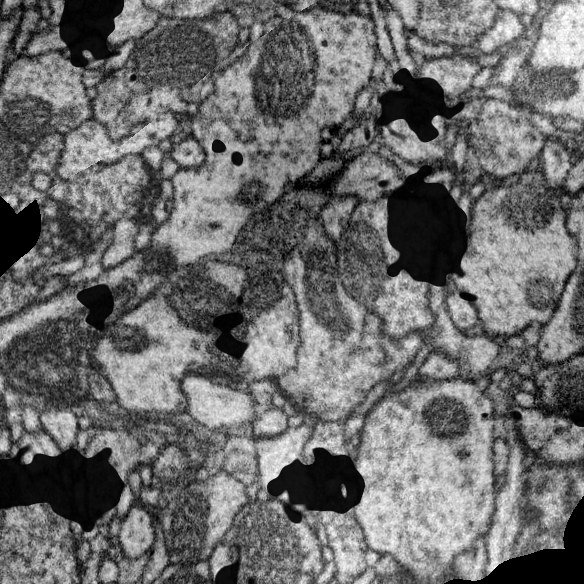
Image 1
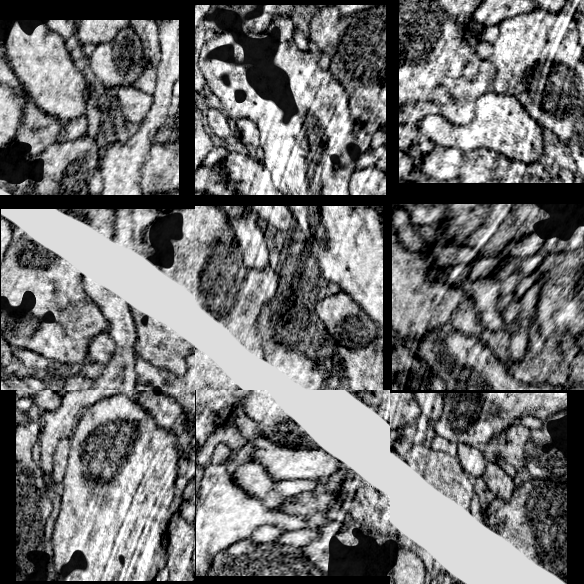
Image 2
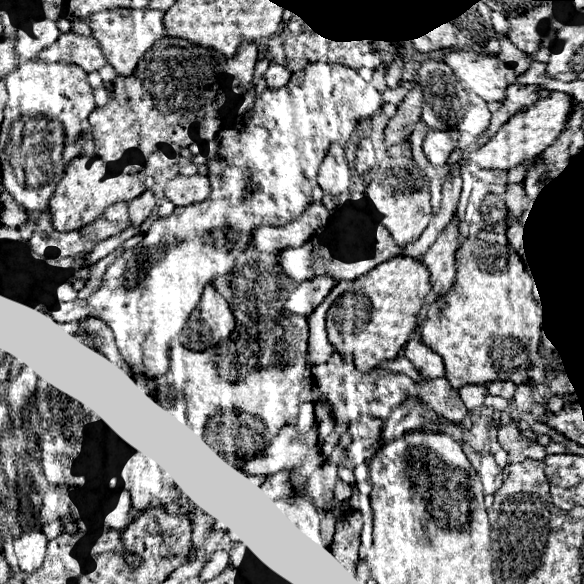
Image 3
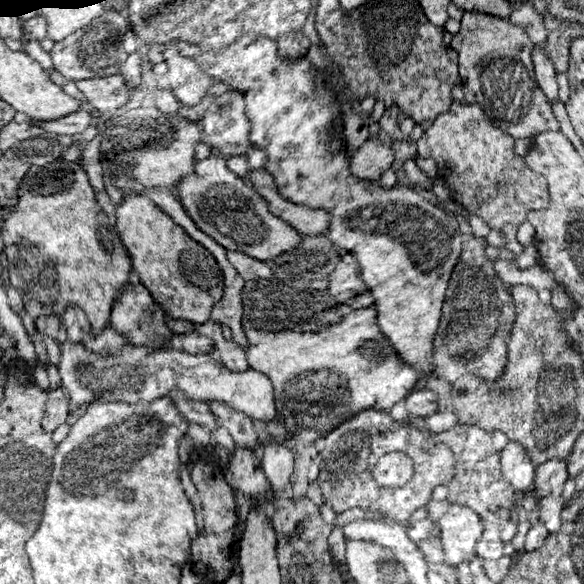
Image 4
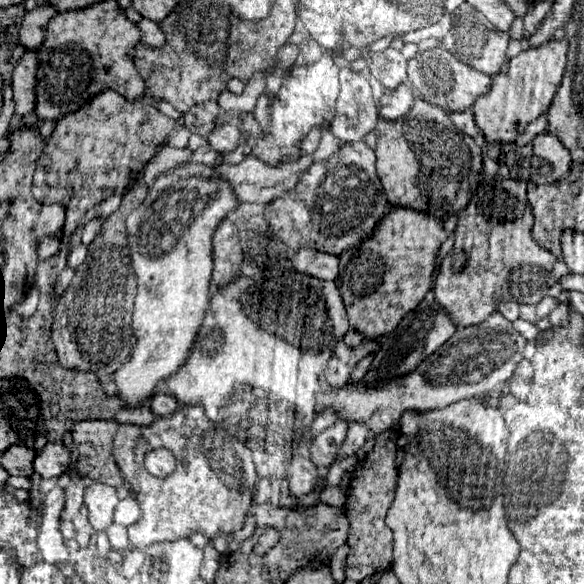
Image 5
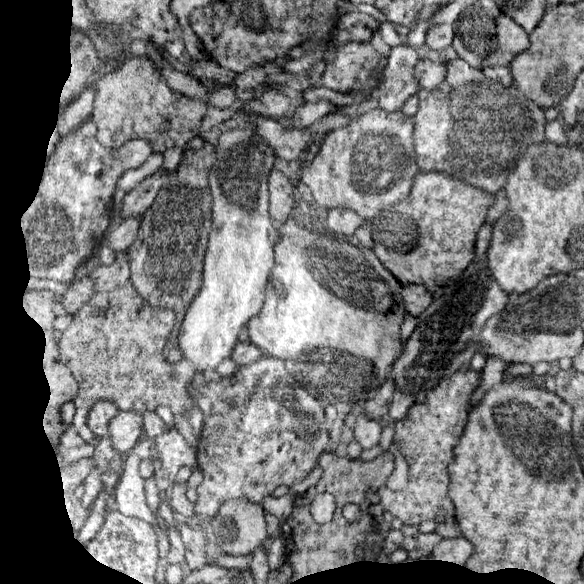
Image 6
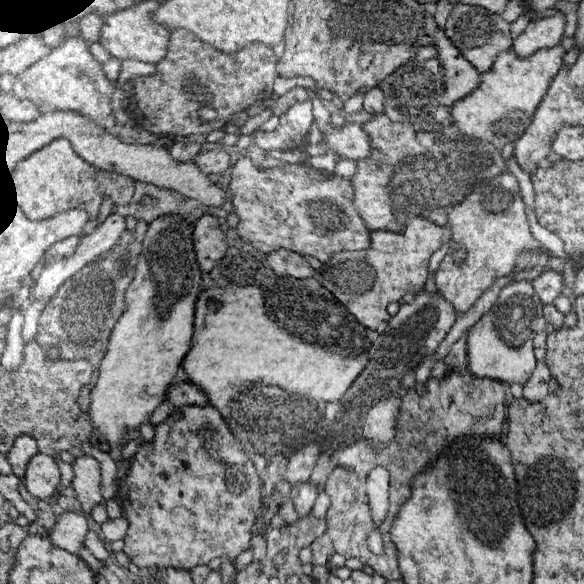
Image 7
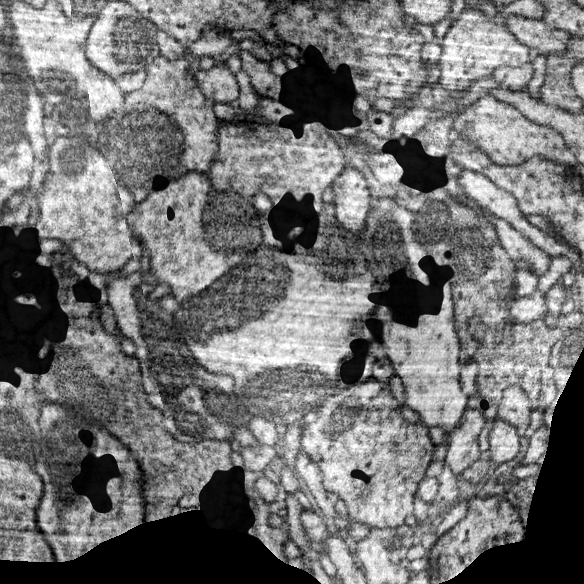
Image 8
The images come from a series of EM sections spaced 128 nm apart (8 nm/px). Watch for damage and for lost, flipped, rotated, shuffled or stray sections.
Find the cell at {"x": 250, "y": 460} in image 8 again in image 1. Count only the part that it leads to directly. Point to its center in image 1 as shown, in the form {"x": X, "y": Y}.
{"x": 274, "y": 422}

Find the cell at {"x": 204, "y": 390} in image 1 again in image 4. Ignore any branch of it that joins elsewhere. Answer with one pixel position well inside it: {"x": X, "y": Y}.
{"x": 137, "y": 374}

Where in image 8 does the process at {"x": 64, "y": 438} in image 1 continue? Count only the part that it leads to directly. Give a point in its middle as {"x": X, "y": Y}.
{"x": 503, "y": 445}

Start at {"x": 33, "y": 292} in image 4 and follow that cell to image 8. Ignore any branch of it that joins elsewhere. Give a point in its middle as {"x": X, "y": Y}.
{"x": 80, "y": 204}

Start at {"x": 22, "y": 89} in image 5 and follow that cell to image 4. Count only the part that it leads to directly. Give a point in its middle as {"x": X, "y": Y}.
{"x": 543, "y": 68}

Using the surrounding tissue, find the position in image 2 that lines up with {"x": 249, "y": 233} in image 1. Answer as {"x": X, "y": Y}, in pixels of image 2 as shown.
{"x": 311, "y": 265}

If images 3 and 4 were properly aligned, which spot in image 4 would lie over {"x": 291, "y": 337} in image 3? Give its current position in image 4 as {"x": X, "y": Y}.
{"x": 261, "y": 297}

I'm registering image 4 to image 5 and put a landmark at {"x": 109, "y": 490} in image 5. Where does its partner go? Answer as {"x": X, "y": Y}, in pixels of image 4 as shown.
{"x": 456, "y": 507}

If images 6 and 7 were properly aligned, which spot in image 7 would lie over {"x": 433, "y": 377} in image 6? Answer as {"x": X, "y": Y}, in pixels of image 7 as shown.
{"x": 383, "y": 390}

